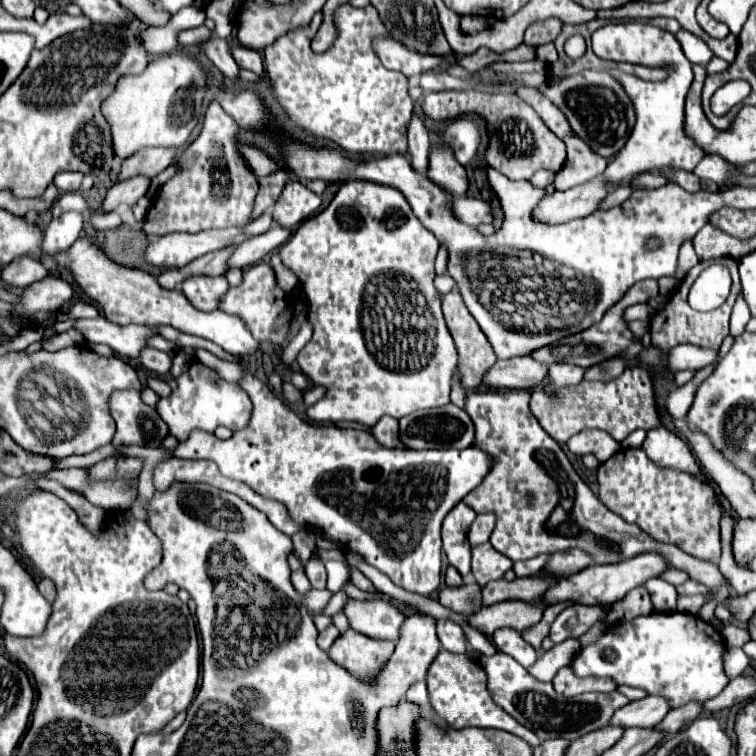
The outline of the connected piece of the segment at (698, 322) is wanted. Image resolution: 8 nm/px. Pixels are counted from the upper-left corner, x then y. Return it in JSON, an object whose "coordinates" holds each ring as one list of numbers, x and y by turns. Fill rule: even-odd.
{"coordinates":[[717,259,700,261,695,265,681,281,681,285,677,287,677,291,671,295,669,305,663,307,661,313,657,313,657,315,653,317,653,327,651,327,651,341,653,341,653,345,657,345,657,347,661,347,661,349,671,349,671,347,677,347,677,345,681,345,681,343,691,343,691,345,699,345,699,347,719,349,721,343,723,343,723,339,729,335,729,315,731,315,731,309,733,309,733,305,735,305,737,295,741,293,740,277,736,265,736,261,722,261],[717,262,731,269,732,286,729,299,727,299,719,309,715,309,715,311,711,311,711,313,693,311,693,309,687,305,687,293,689,293,691,285,700,273,707,268,708,265]]}

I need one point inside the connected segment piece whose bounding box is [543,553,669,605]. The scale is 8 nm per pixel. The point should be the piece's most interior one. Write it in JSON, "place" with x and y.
{"place":[598,584]}

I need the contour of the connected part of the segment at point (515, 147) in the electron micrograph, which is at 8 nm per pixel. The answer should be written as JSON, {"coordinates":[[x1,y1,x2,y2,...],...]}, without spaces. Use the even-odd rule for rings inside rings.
{"coordinates":[[469,89,469,91,437,91,429,93,423,103,423,111,439,121,439,119,455,119,461,113,477,113,487,119,489,129,489,149,485,153,487,163,507,175,509,179,531,179,535,171,539,169,551,169,559,171,567,158,566,146,561,139,557,139,554,133,543,121,537,117,537,113,531,109,523,111,517,109,517,100,523,106,523,102,515,93,499,93,499,91,481,91,481,89]]}

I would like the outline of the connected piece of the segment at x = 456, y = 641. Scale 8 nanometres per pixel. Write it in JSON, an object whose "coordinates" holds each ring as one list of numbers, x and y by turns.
{"coordinates":[[437,621,437,637,445,651,461,655,467,649,467,637,459,625,453,621]]}

